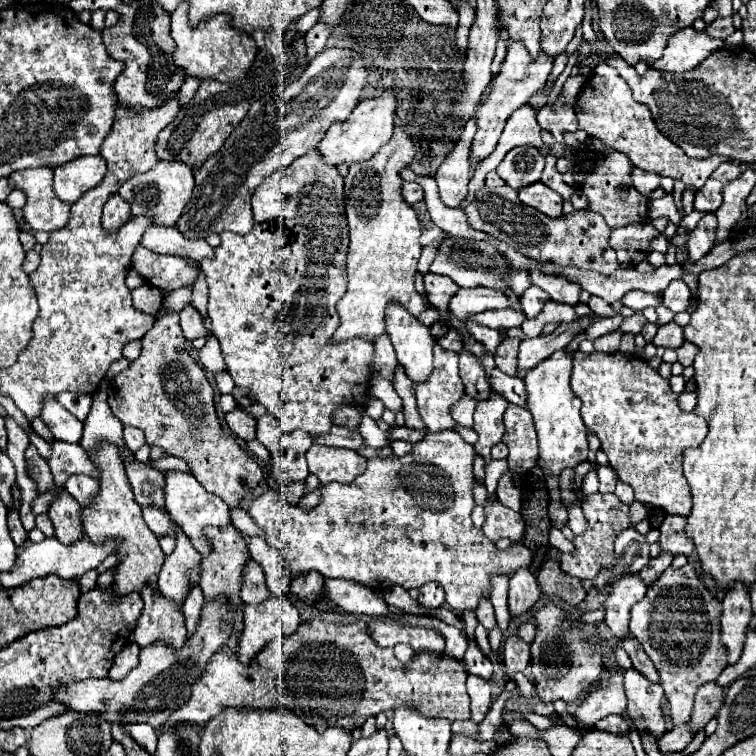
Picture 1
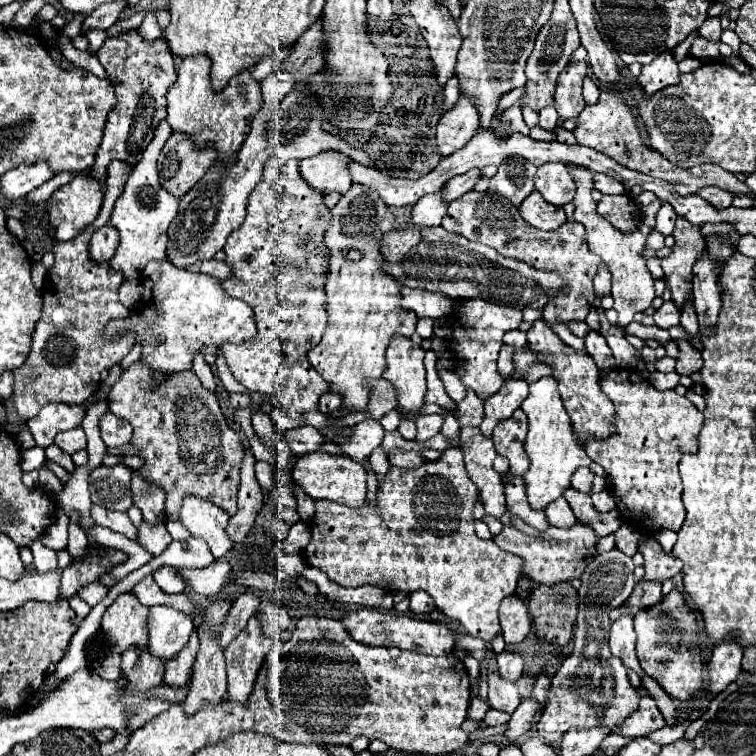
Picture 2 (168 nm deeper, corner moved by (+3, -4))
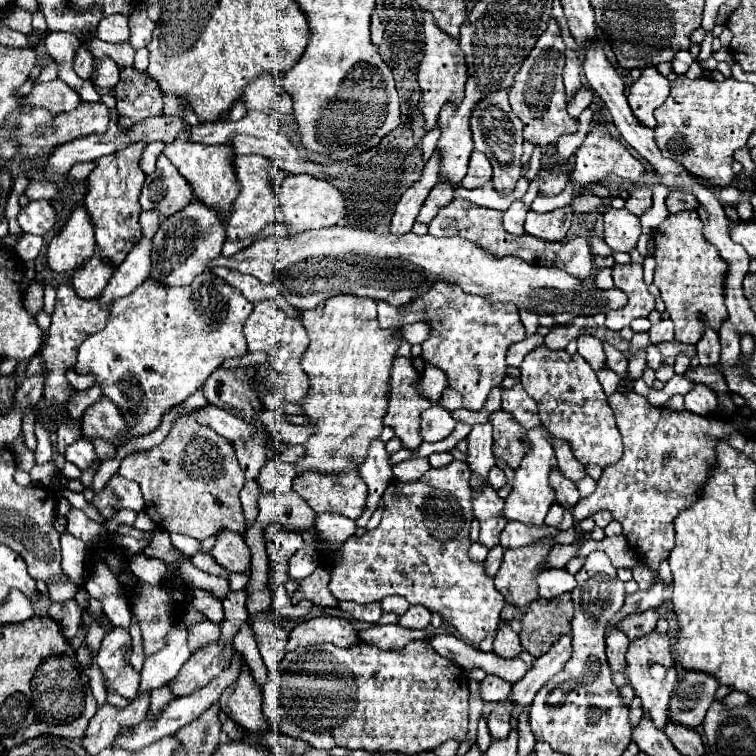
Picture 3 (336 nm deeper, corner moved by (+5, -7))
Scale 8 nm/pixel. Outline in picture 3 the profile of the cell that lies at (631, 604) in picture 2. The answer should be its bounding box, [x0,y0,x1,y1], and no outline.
[617,609,659,641]

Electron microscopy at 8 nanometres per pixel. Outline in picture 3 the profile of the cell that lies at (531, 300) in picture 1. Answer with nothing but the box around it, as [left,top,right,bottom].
[521,347,623,467]

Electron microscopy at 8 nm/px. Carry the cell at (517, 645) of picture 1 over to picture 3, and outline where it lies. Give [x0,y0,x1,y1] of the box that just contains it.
[479,675,511,701]

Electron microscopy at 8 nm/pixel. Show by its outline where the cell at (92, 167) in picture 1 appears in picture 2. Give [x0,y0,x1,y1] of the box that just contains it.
[49,170,103,240]

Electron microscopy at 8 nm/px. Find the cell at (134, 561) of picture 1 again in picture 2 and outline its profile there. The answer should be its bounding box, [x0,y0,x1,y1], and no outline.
[101,592,149,652]

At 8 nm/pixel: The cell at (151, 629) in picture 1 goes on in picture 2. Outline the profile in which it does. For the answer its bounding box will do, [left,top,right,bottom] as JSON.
[123,648,165,690]

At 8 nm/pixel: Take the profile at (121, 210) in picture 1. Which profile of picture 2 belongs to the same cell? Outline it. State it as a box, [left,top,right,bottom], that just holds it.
[89,224,119,262]

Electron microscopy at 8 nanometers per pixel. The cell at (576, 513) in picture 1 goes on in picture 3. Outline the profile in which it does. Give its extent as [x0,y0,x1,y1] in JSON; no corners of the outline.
[545,503,565,527]

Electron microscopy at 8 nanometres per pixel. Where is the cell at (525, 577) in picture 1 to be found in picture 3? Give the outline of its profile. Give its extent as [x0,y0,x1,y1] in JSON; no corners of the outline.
[493,623,521,659]

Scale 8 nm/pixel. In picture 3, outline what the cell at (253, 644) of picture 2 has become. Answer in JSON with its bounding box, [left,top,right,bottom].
[219,665,267,733]

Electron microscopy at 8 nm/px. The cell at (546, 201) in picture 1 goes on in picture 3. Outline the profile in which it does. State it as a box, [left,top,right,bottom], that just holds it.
[525,207,573,241]

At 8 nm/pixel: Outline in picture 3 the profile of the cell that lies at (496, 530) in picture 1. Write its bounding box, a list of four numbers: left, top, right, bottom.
[495,545,551,609]

